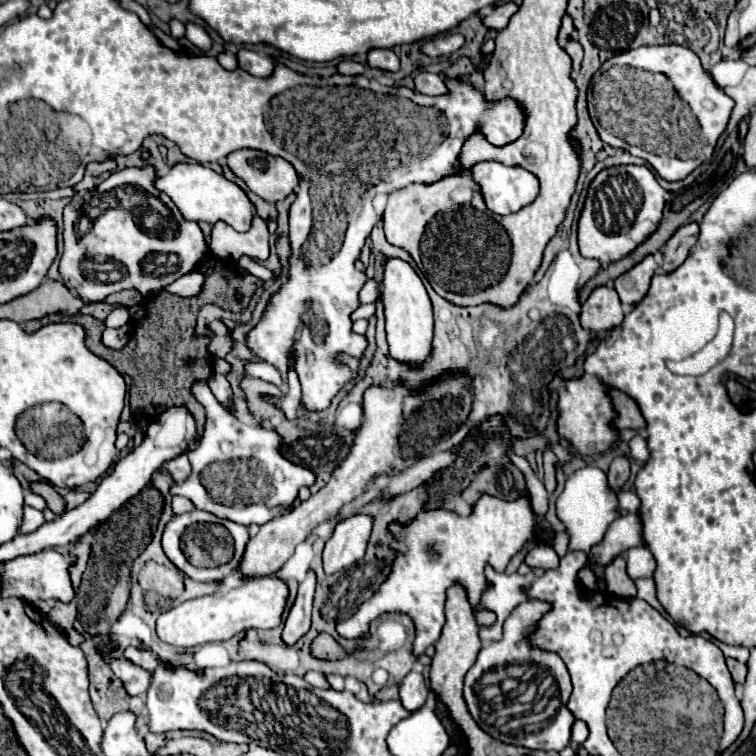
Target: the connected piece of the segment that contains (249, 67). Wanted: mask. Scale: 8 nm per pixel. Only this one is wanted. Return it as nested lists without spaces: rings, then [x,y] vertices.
[[[246,48],[238,50],[236,60],[238,60],[238,66],[242,70],[250,72],[252,76],[270,76],[272,74],[272,68],[274,68],[272,58],[262,56],[258,52],[252,52],[252,50],[246,50]]]

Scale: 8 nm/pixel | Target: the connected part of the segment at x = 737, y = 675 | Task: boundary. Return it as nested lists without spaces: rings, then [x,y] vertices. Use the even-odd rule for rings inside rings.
[[[728,658],[726,664],[728,664],[728,670],[730,670],[730,674],[732,674],[734,684],[736,684],[736,686],[744,684],[744,680],[746,680],[746,664],[742,664],[742,662],[738,662],[738,660],[732,660],[732,658]]]

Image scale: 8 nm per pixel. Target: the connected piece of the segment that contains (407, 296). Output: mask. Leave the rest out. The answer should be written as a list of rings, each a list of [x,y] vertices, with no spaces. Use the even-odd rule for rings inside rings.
[[[386,258],[382,280],[382,304],[386,316],[386,334],[390,354],[396,360],[422,362],[430,352],[432,340],[432,304],[416,270],[400,258]]]

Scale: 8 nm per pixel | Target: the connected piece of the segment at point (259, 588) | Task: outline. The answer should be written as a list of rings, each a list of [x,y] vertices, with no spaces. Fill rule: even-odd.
[[[276,574],[252,578],[248,584],[234,588],[224,596],[214,596],[214,594],[202,596],[160,614],[156,622],[156,632],[158,638],[166,644],[178,648],[192,648],[204,642],[228,640],[250,628],[276,628],[280,624],[286,596],[288,588]]]

